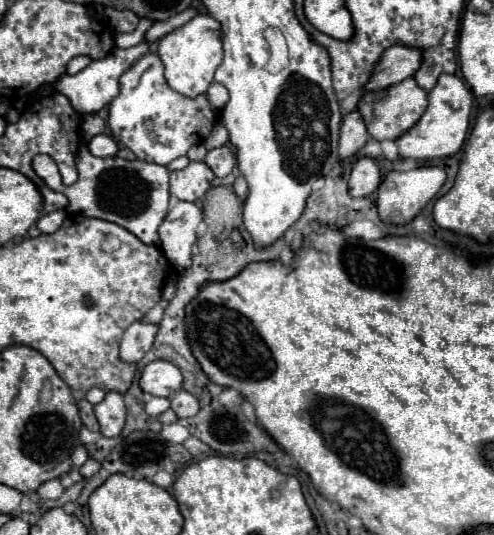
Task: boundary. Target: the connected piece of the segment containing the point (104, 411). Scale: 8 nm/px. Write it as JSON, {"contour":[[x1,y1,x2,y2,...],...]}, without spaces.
{"contour":[[107,392,105,400,95,406,95,416,103,436,119,436,125,426,125,404,119,392]]}

